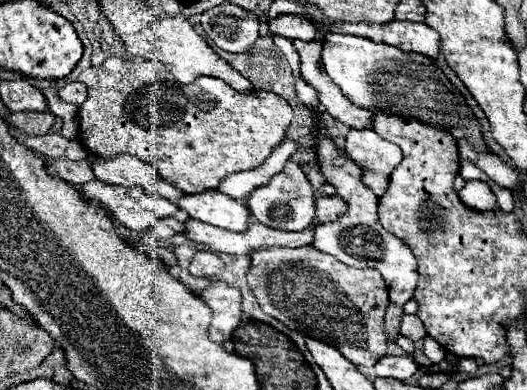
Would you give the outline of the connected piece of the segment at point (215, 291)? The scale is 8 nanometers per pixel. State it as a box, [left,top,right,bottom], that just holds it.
[200,282,242,352]

